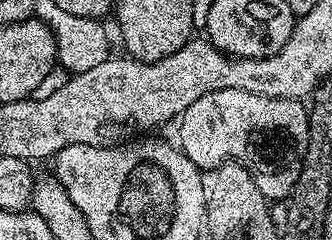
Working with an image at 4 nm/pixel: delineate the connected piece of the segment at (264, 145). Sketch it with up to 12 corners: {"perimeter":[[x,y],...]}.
{"perimeter":[[198,97],[178,120],[196,167],[229,161],[287,200],[308,144],[301,100]]}

